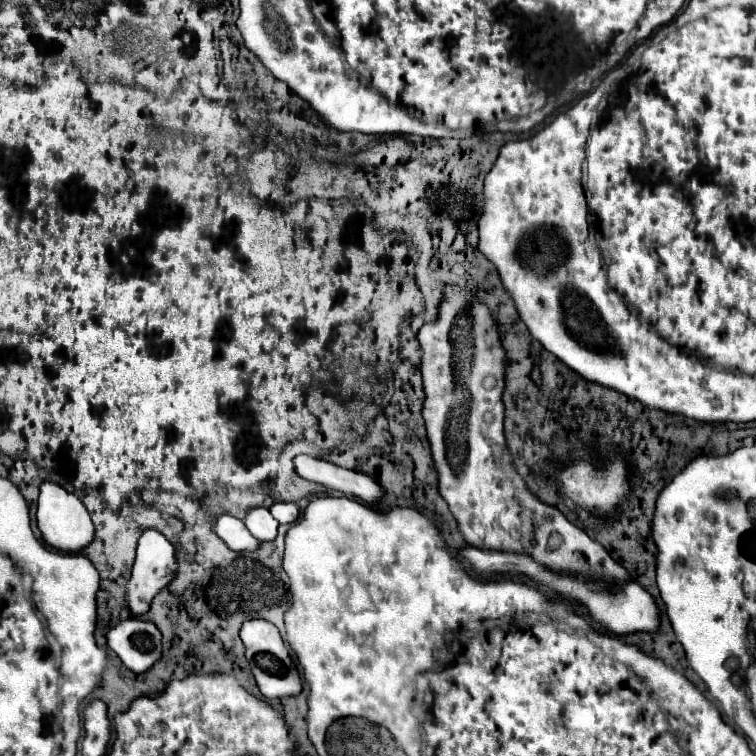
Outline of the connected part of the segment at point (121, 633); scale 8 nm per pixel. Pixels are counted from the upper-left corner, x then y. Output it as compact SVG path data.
M126 618L118 622L106 638L124 666L136 674L146 672L162 656L162 634L148 620Z

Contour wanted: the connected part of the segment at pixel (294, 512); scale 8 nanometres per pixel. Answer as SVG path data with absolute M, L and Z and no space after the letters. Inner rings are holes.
M278 502L270 508L270 512L280 524L292 524L300 516L300 508L296 502Z

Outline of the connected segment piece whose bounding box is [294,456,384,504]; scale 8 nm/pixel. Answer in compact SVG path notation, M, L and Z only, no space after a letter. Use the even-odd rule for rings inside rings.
M296 456L294 466L302 478L324 484L332 490L340 490L366 504L378 504L384 498L382 484L370 474L348 470L312 456Z

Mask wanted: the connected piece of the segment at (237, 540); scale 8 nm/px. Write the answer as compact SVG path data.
M222 514L216 520L216 534L236 552L254 552L260 546L260 540L256 540L242 520Z

